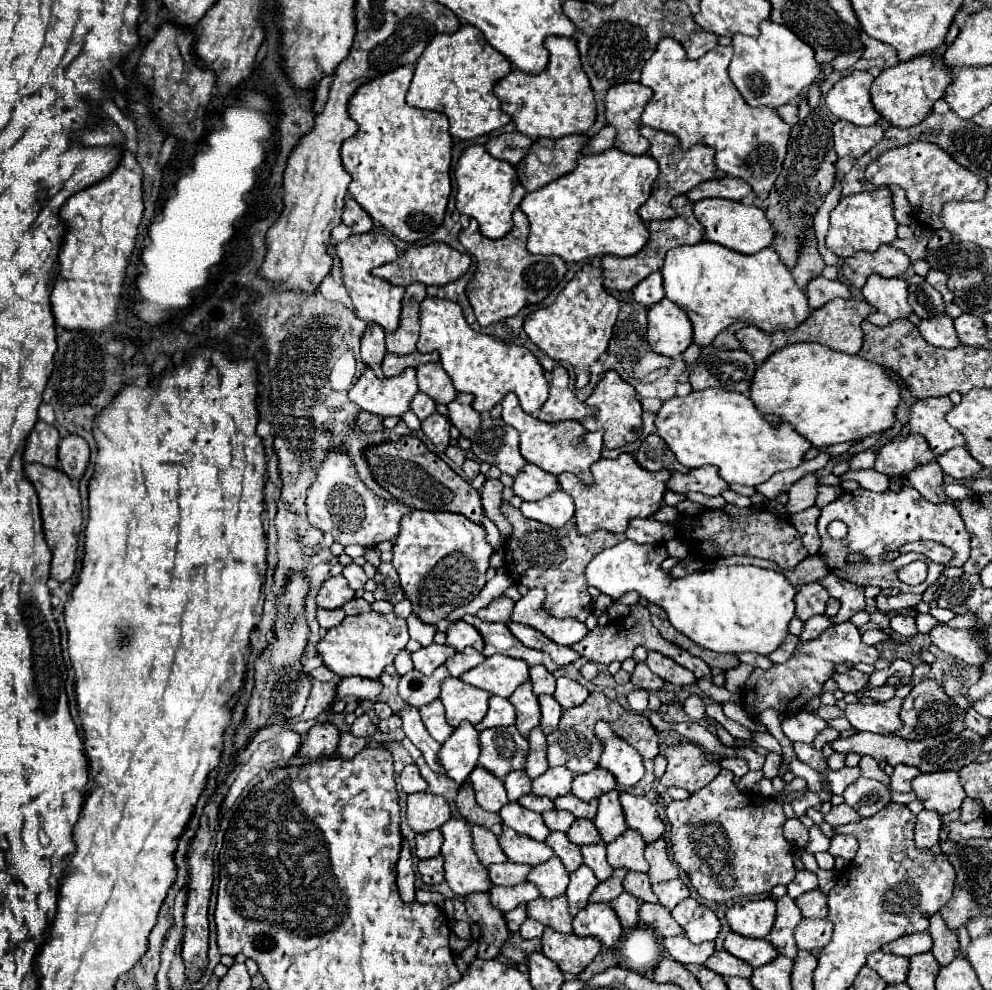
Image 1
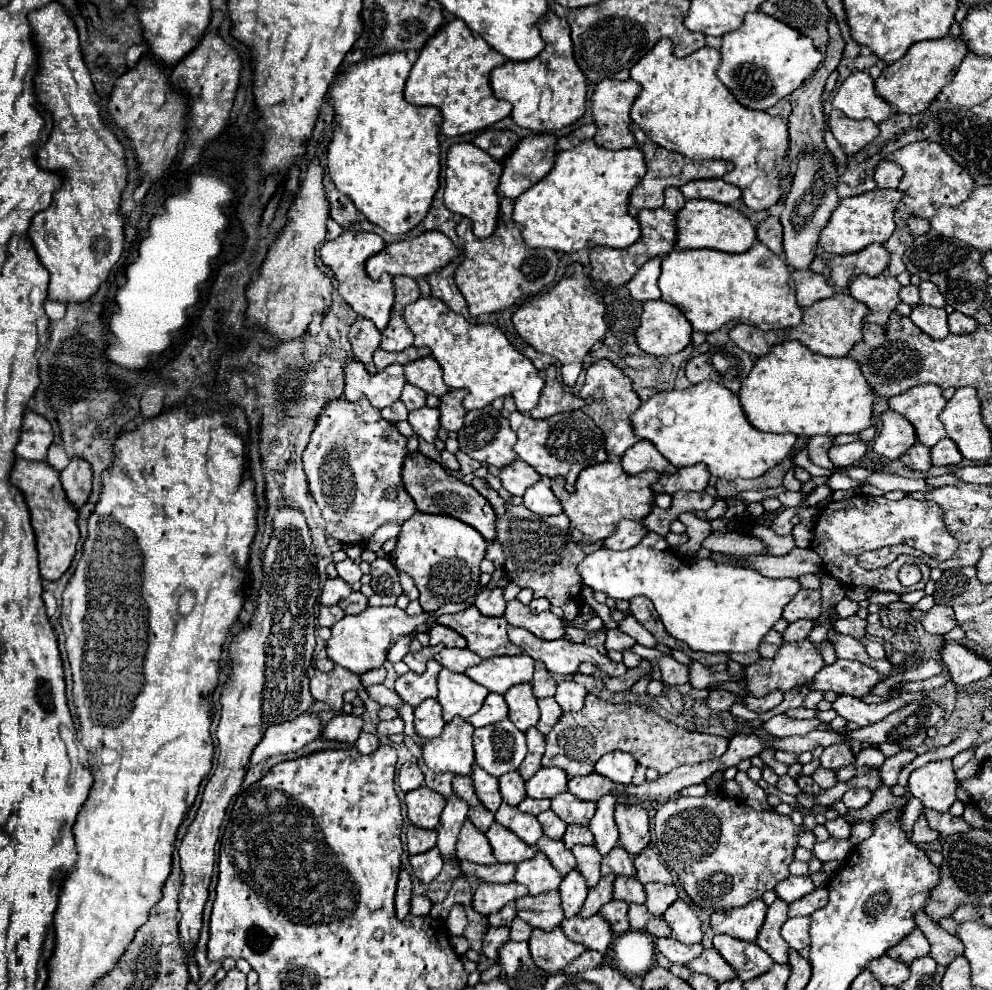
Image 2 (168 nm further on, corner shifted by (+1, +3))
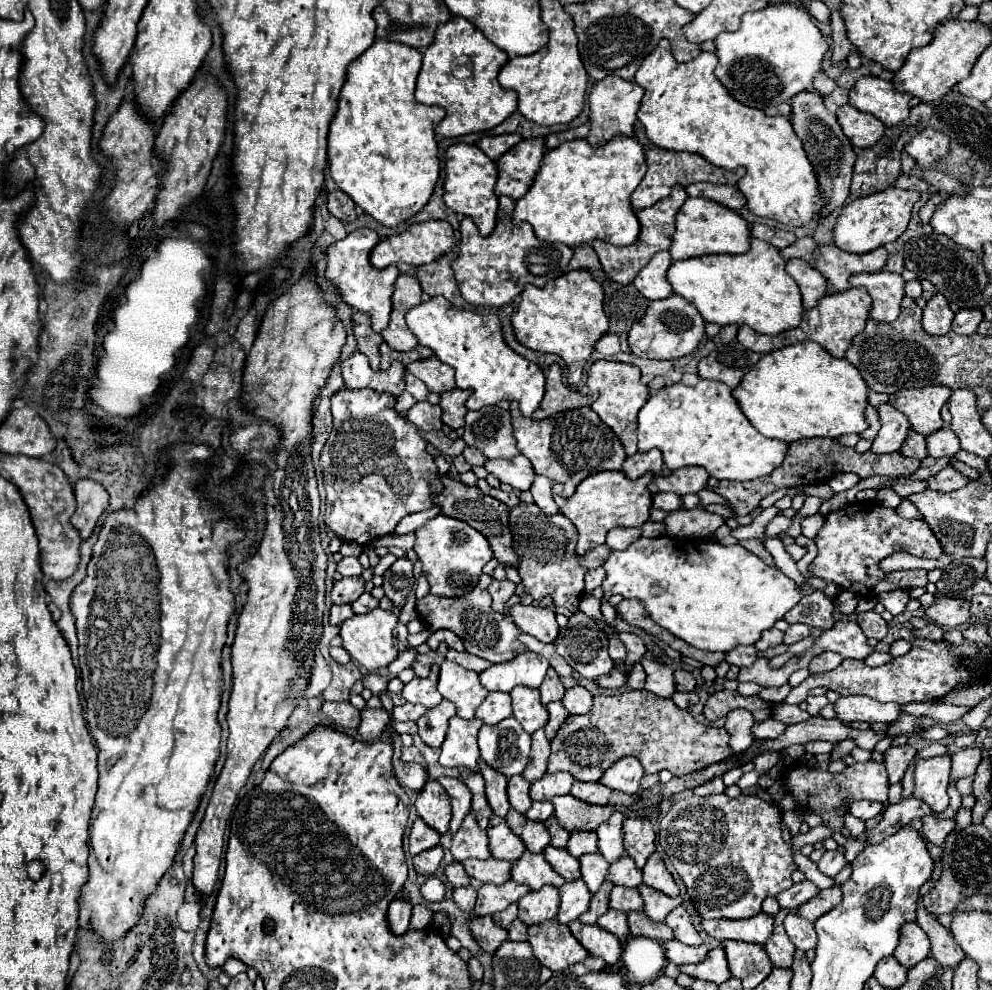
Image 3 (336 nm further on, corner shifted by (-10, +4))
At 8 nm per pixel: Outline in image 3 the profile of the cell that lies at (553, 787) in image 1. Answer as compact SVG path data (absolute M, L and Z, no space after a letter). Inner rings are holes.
M546 773L542 779L530 785L532 801L546 801L556 795L568 795L574 779L568 773Z

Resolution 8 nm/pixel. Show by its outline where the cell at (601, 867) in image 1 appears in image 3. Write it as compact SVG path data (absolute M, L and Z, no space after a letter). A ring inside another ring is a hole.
M592 853L592 855L582 855L578 861L580 861L582 881L586 883L590 893L596 893L606 879L606 871L608 871L606 859L600 853Z

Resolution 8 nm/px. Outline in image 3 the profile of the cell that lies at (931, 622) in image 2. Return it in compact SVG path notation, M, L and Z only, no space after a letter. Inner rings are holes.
M936 595L936 601L926 609L926 617L940 627L958 627L970 621L970 601Z

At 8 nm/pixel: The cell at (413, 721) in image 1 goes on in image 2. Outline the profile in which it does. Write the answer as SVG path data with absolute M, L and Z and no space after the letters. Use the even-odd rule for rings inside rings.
M377 684L377 686L373 686L373 688L367 688L367 694L369 694L371 700L379 702L381 706L391 706L391 708L395 708L395 710L399 710L399 706L405 704L405 702L397 696L397 692L385 688L383 684Z

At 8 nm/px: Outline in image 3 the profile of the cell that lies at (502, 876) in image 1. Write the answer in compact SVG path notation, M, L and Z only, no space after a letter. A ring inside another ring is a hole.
M466 859L462 861L466 873L482 883L494 883L494 885L500 885L504 881L510 879L510 869L512 869L512 863L508 861L500 861L500 859Z

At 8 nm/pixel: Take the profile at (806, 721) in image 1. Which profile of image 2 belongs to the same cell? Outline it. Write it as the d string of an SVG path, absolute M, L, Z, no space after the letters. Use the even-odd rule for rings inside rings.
M777 714L777 716L769 718L767 722L763 722L763 728L769 734L777 736L777 738L805 736L811 730L817 730L819 726L821 726L821 720L819 718L813 718L813 720L795 720L795 718L789 718L787 714Z

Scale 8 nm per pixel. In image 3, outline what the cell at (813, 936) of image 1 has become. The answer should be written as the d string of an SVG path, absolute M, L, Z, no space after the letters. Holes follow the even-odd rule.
M788 913L784 919L784 927L786 927L786 933L796 949L808 951L808 949L816 947L814 923L802 919L798 913Z

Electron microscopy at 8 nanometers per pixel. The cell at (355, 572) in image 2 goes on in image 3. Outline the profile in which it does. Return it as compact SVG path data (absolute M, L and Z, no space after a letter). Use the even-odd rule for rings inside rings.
M342 557L342 561L338 561L336 571L340 575L362 575L364 569L356 557Z

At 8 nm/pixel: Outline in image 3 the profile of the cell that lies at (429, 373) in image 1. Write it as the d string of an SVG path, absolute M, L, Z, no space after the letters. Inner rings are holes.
M428 357L428 359L422 359L422 361L410 363L406 369L412 375L416 375L420 381L424 381L428 391L444 393L444 391L450 391L450 389L456 387L452 367L448 367L446 363L442 363L436 357Z

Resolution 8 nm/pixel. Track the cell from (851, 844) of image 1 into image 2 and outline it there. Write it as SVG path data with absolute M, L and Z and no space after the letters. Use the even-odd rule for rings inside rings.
M829 838L825 842L817 842L813 846L813 852L821 862L827 860L843 862L853 852L853 844L849 842L849 838Z

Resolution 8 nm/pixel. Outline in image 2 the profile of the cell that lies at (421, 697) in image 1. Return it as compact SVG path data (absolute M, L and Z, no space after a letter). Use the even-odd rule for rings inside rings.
M429 660L427 670L423 674L407 672L395 680L395 692L411 706L419 706L427 698L437 696L437 676L441 672L441 664L437 660Z

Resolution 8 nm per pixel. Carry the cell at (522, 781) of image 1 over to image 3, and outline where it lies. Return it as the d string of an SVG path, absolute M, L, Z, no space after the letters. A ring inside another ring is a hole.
M514 775L508 779L508 799L512 809L520 813L528 811L528 807L532 805L532 799L528 797L528 789L530 789L530 783L522 779L522 775Z

